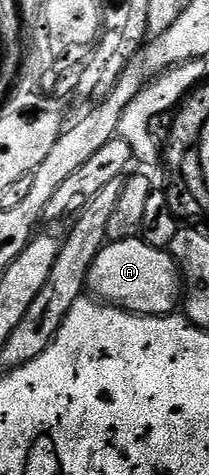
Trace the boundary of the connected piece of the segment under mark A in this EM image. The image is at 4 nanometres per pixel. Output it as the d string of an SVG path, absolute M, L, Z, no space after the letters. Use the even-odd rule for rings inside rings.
M141 236L123 241L112 241L103 247L100 255L92 263L92 271L86 280L89 292L97 300L114 305L117 309L127 309L130 313L143 313L146 317L165 317L173 314L174 309L179 308L180 294L183 292L184 285L180 280L180 270L174 258L165 249L152 247Z

